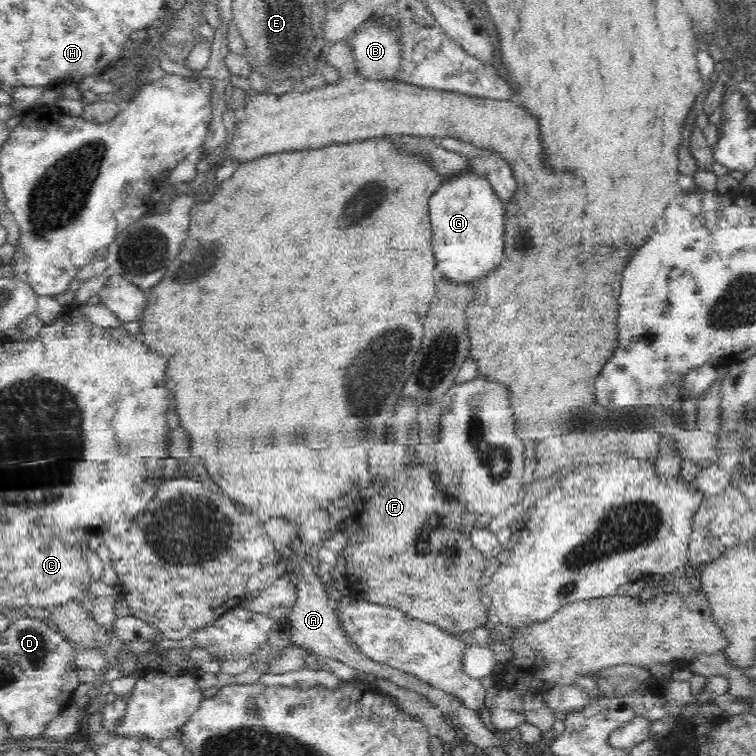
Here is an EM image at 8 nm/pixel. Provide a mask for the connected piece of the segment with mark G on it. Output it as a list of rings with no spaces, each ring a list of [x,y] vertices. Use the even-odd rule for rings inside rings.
[[[475,167],[470,172],[447,179],[430,198],[429,211],[436,268],[446,280],[456,282],[456,284],[475,286],[502,264],[505,249],[505,205],[496,196],[492,185],[485,179],[481,167],[479,169]]]

